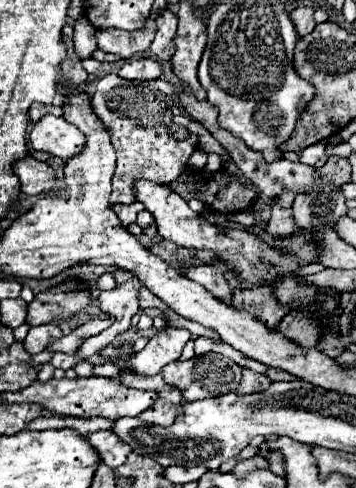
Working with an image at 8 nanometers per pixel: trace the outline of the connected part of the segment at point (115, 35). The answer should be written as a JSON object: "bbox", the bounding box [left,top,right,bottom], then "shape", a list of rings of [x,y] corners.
{"bbox":[96,19,154,59],"shape":[[[148,19],[144,29],[134,31],[134,33],[120,31],[120,29],[114,29],[114,27],[96,31],[98,49],[102,49],[106,53],[114,53],[122,59],[128,59],[134,53],[146,51],[150,47],[152,39],[154,39],[154,21],[152,19]]]}

